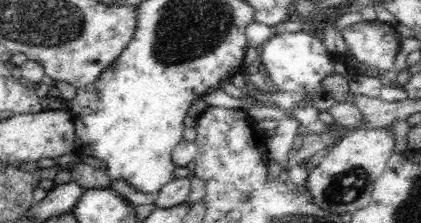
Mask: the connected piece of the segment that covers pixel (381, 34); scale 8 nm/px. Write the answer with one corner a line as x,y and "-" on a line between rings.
378,20
359,22
344,28
342,34
347,44
345,56
353,56
358,63
358,69
351,70
354,75
372,77
364,71
368,67
375,70
393,69
395,55
403,42
395,25

